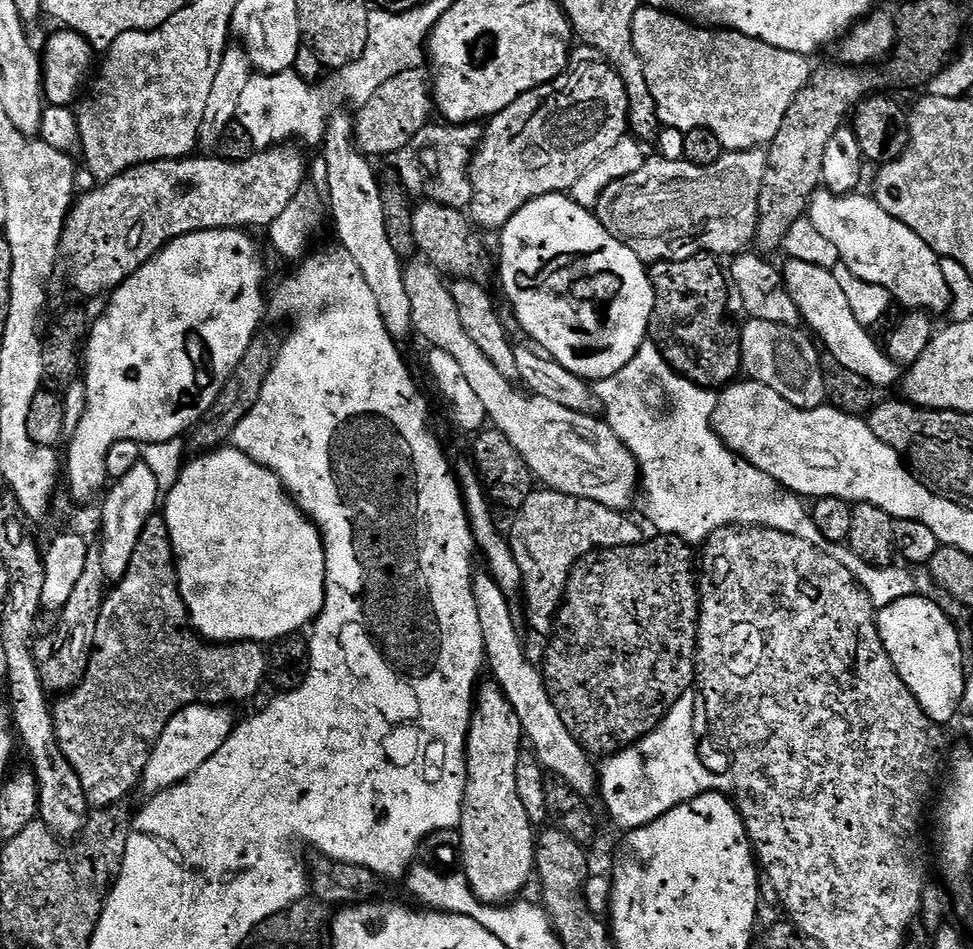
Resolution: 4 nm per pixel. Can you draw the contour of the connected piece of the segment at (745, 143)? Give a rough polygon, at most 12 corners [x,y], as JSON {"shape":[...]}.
{"shape":[[637,8],[665,129],[772,143],[814,71],[741,32]]}

